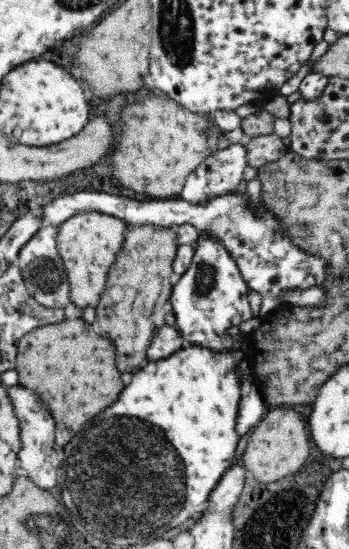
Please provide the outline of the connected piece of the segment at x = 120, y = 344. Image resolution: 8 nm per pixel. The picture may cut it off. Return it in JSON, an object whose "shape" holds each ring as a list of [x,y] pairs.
{"shape":[[[126,223],[121,248],[109,265],[97,310],[99,332],[113,338],[121,372],[147,360],[146,348],[164,326],[163,305],[173,289],[171,274],[178,249],[177,229],[153,223]]]}

